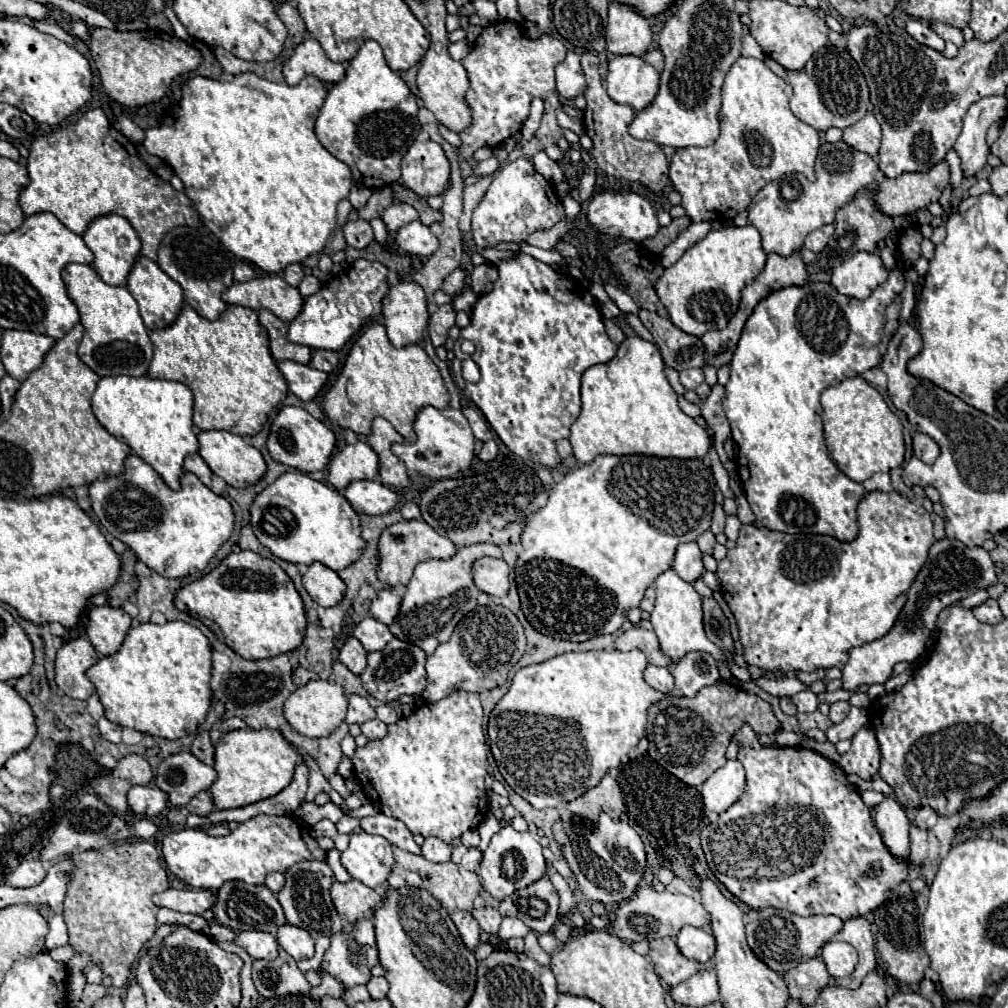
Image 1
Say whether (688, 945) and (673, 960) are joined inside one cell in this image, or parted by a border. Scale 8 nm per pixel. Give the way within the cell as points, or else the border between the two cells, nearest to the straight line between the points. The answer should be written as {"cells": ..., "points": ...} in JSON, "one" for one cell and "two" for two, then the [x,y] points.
{"cells":"two","points":[[675,939],[676,946],[680,954],[684,955],[684,958],[699,962],[707,967]]}

